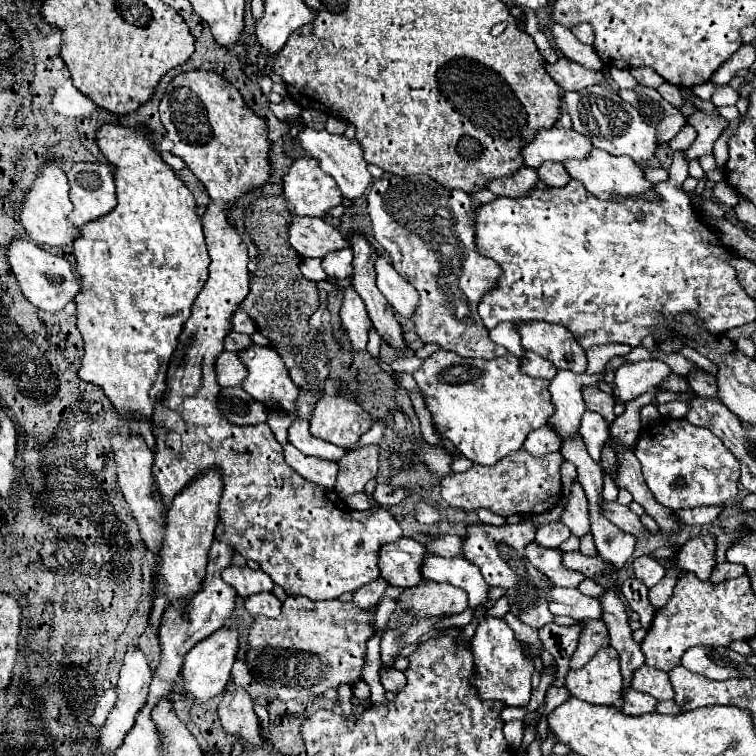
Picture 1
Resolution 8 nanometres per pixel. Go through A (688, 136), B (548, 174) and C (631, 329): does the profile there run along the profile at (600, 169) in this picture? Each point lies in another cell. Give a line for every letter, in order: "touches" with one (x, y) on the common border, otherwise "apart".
A: apart
B: touches (565, 170)
C: touches (616, 195)

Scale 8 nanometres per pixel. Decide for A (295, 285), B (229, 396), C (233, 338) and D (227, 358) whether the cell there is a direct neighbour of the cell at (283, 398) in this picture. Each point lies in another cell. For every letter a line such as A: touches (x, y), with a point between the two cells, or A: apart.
A: touches (289, 375)
B: touches (253, 398)
C: touches (244, 348)
D: touches (243, 367)

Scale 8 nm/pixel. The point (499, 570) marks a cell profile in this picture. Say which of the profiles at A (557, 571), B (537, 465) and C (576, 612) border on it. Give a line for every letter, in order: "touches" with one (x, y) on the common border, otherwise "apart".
A: touches (534, 567)
B: touches (546, 511)
C: touches (547, 601)

